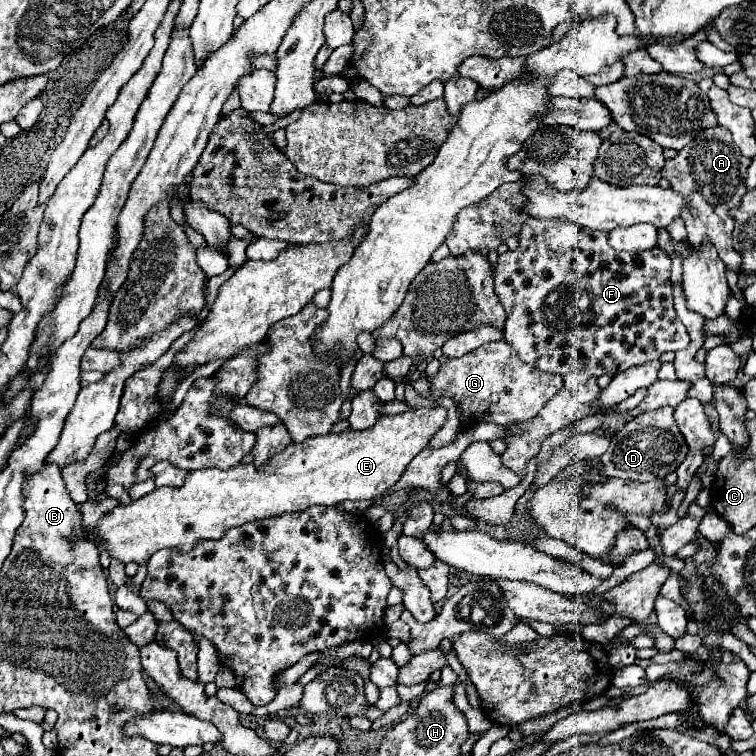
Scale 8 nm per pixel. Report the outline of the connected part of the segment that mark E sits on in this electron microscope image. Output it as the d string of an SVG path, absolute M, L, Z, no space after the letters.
M416 408L412 412L404 412L400 416L380 416L378 422L364 430L352 432L346 430L342 434L328 434L304 440L304 444L290 444L278 456L272 456L268 464L256 468L254 464L236 464L230 470L216 470L216 468L202 468L192 470L184 478L180 488L156 488L150 494L132 500L130 504L118 504L114 510L104 514L94 528L84 528L84 532L74 532L72 540L86 538L92 540L96 546L104 542L104 550L108 550L112 560L122 564L136 562L138 566L146 564L148 558L160 548L174 548L178 552L188 552L198 540L206 538L222 538L226 530L242 526L246 522L256 522L272 516L282 516L286 512L304 512L306 508L318 506L336 506L346 500L372 500L392 488L412 458L428 448L432 436L442 428L446 422L446 408Z

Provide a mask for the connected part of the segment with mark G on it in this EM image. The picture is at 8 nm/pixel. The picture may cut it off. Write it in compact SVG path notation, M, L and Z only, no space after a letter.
M506 342L486 344L462 358L448 358L440 364L438 374L430 380L430 398L452 398L464 418L464 430L478 422L528 422L558 392L562 378L524 364Z

